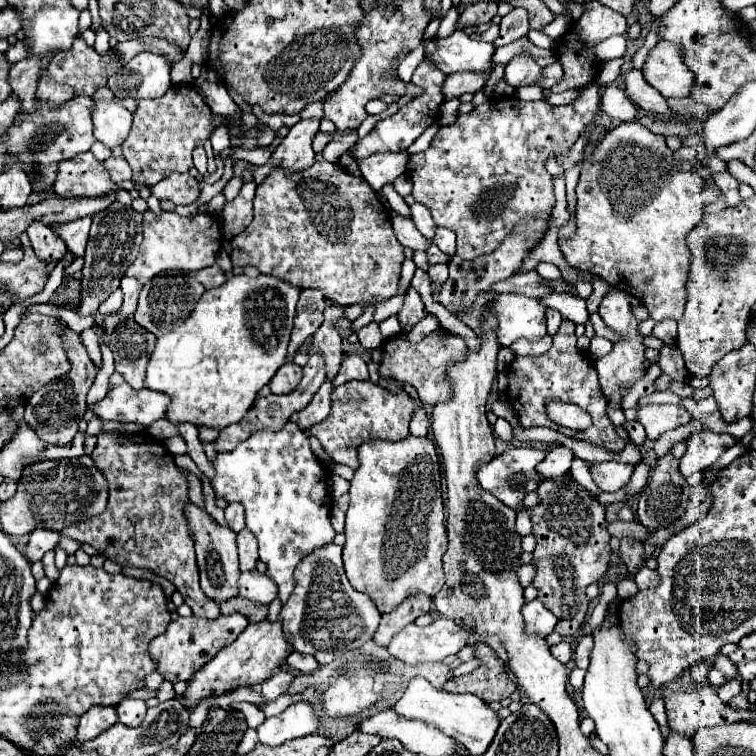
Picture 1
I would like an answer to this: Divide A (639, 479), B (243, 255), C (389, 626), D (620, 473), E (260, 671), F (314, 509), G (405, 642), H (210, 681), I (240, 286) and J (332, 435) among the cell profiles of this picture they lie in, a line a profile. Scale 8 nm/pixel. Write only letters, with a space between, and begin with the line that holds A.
A
B
C
D
E H
F
G
I
J

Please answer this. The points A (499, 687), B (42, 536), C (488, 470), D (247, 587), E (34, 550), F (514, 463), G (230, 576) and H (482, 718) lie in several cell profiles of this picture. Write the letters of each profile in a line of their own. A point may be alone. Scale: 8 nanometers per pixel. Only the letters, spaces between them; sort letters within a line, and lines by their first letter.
A
B E
C F
D
G
H

